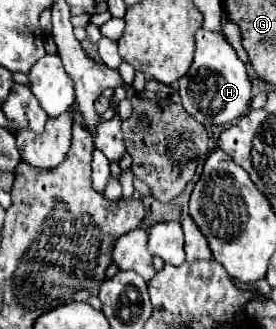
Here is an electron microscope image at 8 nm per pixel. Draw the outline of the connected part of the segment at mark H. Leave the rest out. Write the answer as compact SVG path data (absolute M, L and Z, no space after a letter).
M199 29L195 33L195 41L197 51L193 65L189 73L179 79L179 93L185 111L203 125L227 125L241 119L241 115L245 115L249 109L253 97L253 83L245 71L245 63L237 57L229 41L217 31Z

